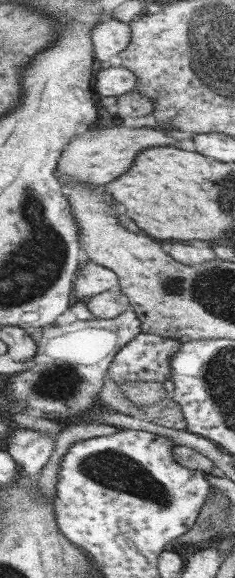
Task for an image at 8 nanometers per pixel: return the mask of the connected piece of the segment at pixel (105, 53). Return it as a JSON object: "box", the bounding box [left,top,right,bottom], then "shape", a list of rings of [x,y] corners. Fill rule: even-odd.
{"box":[93,17,130,65],"shape":[[[111,17],[103,20],[93,30],[94,57],[106,65],[110,57],[120,53],[129,44],[130,36],[127,23]]]}

